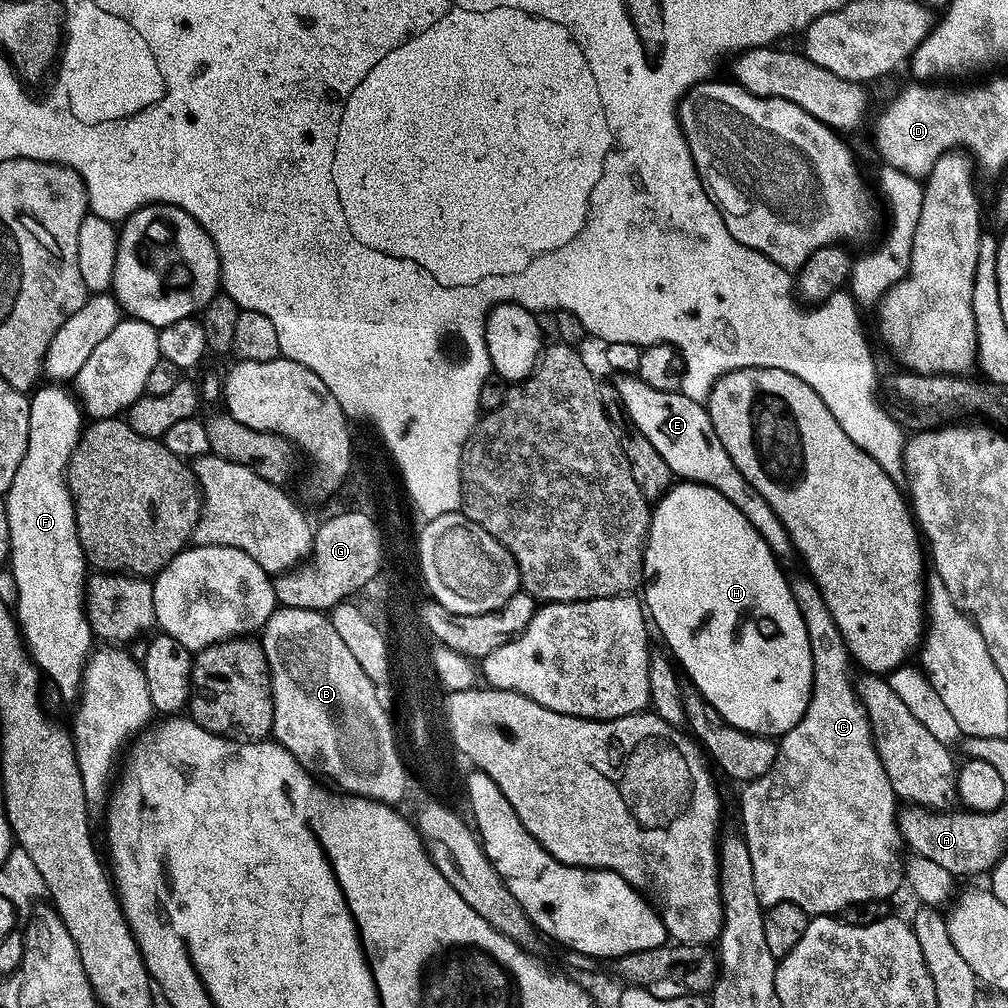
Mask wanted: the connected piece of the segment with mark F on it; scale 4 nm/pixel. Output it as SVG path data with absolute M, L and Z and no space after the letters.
M37 387L28 401L30 430L26 454L18 466L18 474L14 474L14 482L3 497L12 560L10 571L14 574L14 582L18 582L18 602L14 606L14 615L16 623L20 625L20 634L24 638L28 655L35 661L37 668L47 679L48 676L52 679L62 699L75 701L80 695L84 665L94 651L94 633L86 607L86 557L76 529L76 507L68 489L68 463L86 427L86 416L79 399L69 389L69 393L64 389L67 387L44 387Z

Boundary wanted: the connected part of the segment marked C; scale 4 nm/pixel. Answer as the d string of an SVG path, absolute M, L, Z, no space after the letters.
M807 574L792 576L788 581L790 590L794 594L794 602L798 602L798 614L802 614L802 622L806 622L806 634L810 638L810 658L812 659L812 697L802 714L802 718L796 725L783 736L779 737L776 749L776 761L774 766L762 778L747 781L740 792L740 824L742 835L746 846L750 850L750 866L754 866L754 890L758 894L761 905L765 909L772 908L782 902L796 904L809 917L830 916L843 913L845 908L851 908L854 904L869 904L875 900L893 899L899 888L905 883L904 863L905 857L900 856L902 841L900 838L899 826L897 824L898 797L891 789L890 780L886 776L882 762L879 760L878 750L872 741L871 728L868 725L866 710L863 702L856 692L854 675L852 676L853 661L848 655L848 643L842 638L838 626L834 622L834 614L830 614L830 606L821 598L818 586L813 582L812 577Z

